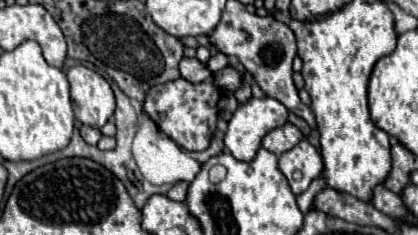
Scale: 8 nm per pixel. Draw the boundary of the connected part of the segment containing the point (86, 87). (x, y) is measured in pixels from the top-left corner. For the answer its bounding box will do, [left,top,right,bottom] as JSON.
[67,66,115,128]

